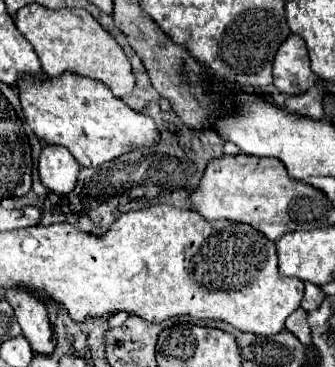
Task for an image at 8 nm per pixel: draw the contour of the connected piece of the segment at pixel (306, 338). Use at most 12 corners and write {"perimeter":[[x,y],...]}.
{"perimeter":[[298,308],[286,318],[290,330],[304,346],[312,346],[306,312]]}

